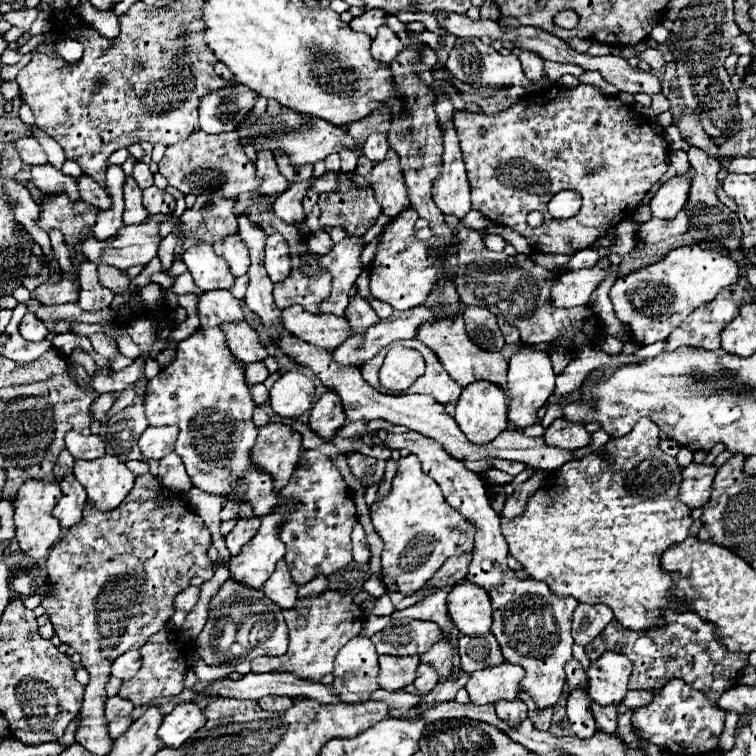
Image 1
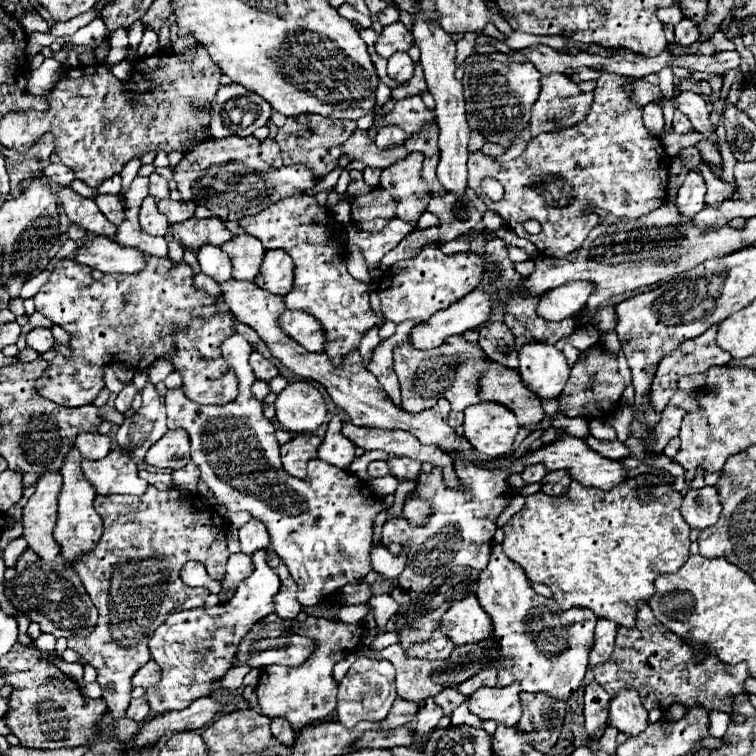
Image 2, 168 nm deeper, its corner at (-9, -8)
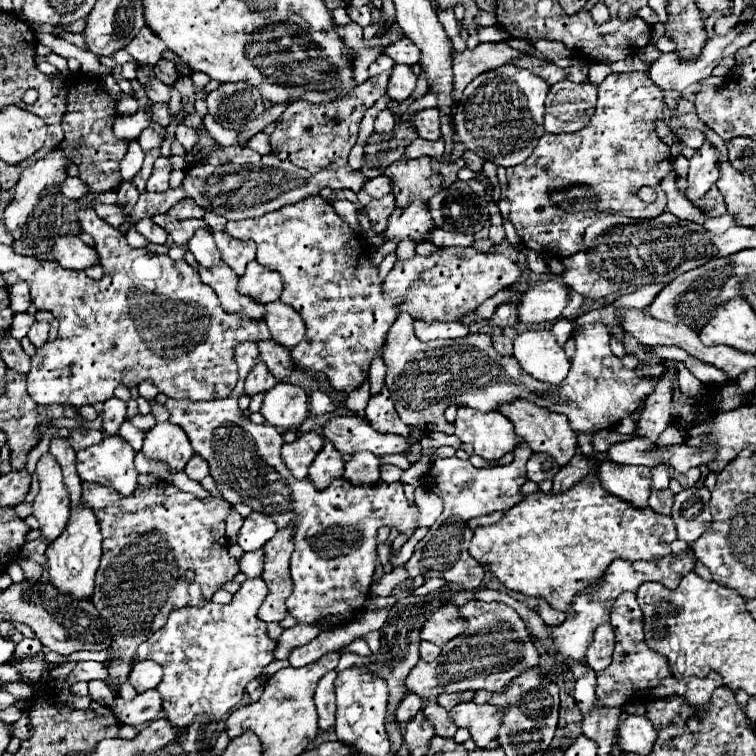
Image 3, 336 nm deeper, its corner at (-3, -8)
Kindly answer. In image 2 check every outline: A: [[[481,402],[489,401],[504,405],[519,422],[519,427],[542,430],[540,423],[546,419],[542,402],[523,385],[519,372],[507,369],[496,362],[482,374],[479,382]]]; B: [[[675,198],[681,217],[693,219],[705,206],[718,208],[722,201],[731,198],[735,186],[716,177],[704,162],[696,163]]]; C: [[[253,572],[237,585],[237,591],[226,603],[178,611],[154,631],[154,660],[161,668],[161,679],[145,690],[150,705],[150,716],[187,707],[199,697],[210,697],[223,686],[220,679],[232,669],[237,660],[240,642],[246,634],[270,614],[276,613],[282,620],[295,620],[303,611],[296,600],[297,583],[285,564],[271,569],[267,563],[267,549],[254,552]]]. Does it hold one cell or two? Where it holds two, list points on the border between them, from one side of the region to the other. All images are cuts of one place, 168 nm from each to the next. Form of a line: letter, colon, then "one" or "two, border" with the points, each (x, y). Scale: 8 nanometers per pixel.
A: one
B: two, border (696, 167), (706, 183), (705, 205)
C: two, border (275, 570), (279, 579), (279, 589), (272, 599), (273, 611)

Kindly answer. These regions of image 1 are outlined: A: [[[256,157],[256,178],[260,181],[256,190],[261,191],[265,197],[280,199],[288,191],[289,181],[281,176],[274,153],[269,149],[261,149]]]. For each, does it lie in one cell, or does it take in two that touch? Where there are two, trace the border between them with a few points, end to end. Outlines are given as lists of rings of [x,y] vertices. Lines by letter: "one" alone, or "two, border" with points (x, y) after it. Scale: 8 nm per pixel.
A: one

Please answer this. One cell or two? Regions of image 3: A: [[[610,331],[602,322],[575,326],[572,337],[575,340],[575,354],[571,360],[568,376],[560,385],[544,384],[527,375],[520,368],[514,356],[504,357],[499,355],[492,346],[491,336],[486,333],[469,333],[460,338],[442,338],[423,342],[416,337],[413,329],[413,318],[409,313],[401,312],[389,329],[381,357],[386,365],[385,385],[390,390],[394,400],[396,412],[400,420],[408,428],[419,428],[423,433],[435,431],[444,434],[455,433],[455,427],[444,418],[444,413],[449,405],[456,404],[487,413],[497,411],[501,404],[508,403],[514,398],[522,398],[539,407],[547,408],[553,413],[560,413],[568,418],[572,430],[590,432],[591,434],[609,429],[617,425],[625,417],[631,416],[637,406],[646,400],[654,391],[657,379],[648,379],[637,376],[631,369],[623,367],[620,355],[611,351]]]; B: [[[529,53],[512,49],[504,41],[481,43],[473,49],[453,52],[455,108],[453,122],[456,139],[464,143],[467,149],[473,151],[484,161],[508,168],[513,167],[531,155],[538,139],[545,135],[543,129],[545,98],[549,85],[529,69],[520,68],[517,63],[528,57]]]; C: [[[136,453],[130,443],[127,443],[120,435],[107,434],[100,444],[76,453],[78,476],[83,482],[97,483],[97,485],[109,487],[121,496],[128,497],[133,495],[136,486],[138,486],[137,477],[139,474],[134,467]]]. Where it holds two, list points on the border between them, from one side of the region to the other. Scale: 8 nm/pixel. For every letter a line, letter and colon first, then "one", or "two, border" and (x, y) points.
A: one
B: two, border (516, 64), (504, 63), (480, 72), (463, 88), (462, 95), (456, 102)
C: one

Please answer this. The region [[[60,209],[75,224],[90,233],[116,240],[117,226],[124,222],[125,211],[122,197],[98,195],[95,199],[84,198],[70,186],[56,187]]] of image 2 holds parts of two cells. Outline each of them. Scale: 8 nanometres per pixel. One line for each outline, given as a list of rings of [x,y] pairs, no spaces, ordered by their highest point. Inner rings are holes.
[[[70,186],[56,187],[60,209],[75,224],[90,233],[116,240],[117,226],[106,220],[98,209],[95,199],[84,198],[74,192]]]
[[[100,194],[95,197],[95,203],[100,212],[106,217],[106,220],[112,222],[115,226],[119,226],[124,222],[125,211],[123,200],[118,194]]]

